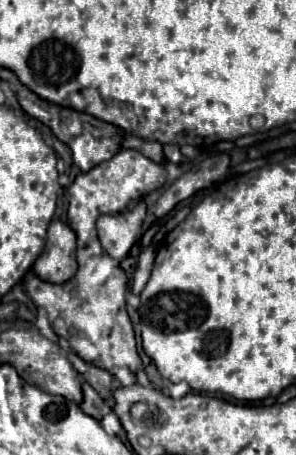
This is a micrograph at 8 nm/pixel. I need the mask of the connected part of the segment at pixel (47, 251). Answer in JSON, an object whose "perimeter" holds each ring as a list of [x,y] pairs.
{"perimeter":[[[53,220],[47,228],[47,242],[33,266],[33,272],[48,282],[66,282],[77,270],[75,232],[61,220]]]}

